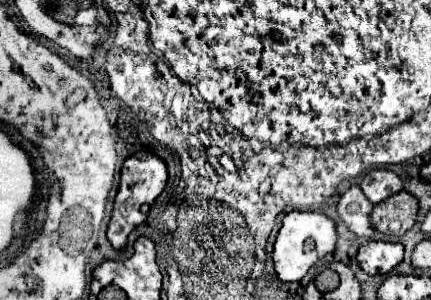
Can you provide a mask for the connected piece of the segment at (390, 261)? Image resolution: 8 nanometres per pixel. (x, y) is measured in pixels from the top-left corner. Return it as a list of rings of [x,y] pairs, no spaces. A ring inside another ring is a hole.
[[[366,242],[360,246],[356,260],[366,274],[388,274],[404,258],[404,246],[392,242]]]

